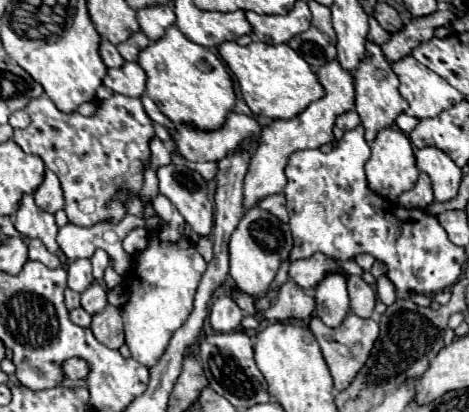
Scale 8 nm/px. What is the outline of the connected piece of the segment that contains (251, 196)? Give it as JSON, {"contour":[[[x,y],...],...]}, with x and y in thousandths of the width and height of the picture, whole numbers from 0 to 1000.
{"contour":[[[708,146],[691,160],[678,165],[678,194],[695,214],[695,233],[665,248],[644,277],[618,291],[584,291],[576,306],[563,311],[554,330],[554,350],[546,359],[546,374],[533,388],[529,422],[520,432],[520,505],[537,505],[550,495],[550,485],[593,471],[610,451],[610,422],[606,408],[614,398],[614,383],[631,364],[652,364],[652,359],[682,359],[699,350],[708,330],[708,311],[716,296],[716,277],[733,277],[755,262],[755,189],[751,175],[729,165],[721,146]]]}

